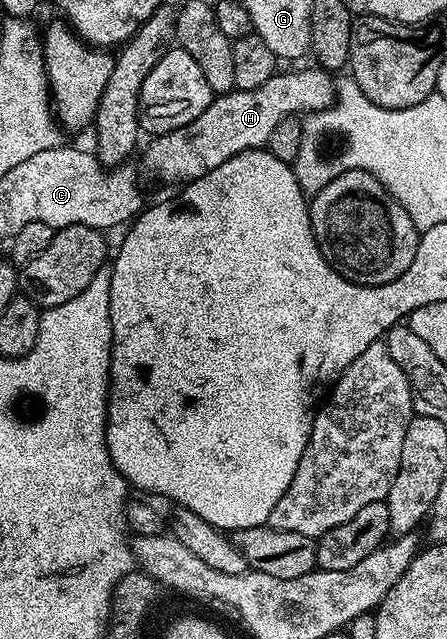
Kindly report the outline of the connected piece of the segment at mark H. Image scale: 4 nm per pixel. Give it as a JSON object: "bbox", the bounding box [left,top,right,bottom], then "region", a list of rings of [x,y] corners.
{"bbox":[144,66,336,183],"region":[[[311,66],[305,71],[281,70],[258,89],[235,90],[226,95],[215,96],[210,106],[197,119],[190,121],[190,125],[182,125],[147,140],[148,148],[144,151],[145,169],[164,183],[191,183],[193,179],[210,173],[210,169],[218,169],[222,161],[230,161],[230,157],[238,153],[263,148],[270,133],[278,129],[283,119],[296,117],[301,113],[325,111],[335,100],[336,83],[323,67]]]}

